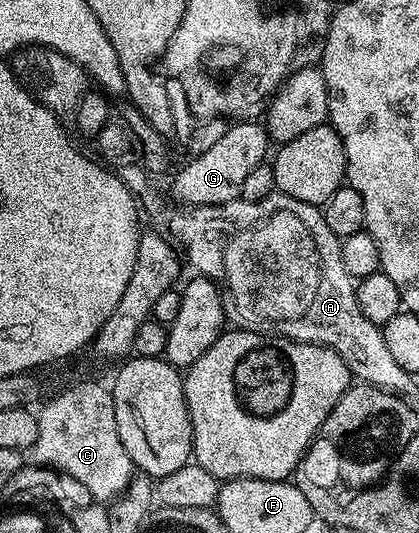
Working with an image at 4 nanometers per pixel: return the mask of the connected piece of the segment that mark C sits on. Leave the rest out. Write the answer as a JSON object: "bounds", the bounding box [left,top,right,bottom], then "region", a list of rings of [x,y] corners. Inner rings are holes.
{"bounds":[29,381,133,503],"region":[[[79,381],[68,387],[64,393],[56,395],[52,401],[42,402],[43,410],[38,410],[37,443],[29,450],[34,464],[58,469],[65,475],[73,475],[84,487],[89,487],[89,495],[99,503],[110,503],[123,492],[133,476],[133,466],[129,459],[129,451],[125,451],[125,443],[121,443],[121,435],[117,431],[117,415],[110,388],[99,381]]]}

